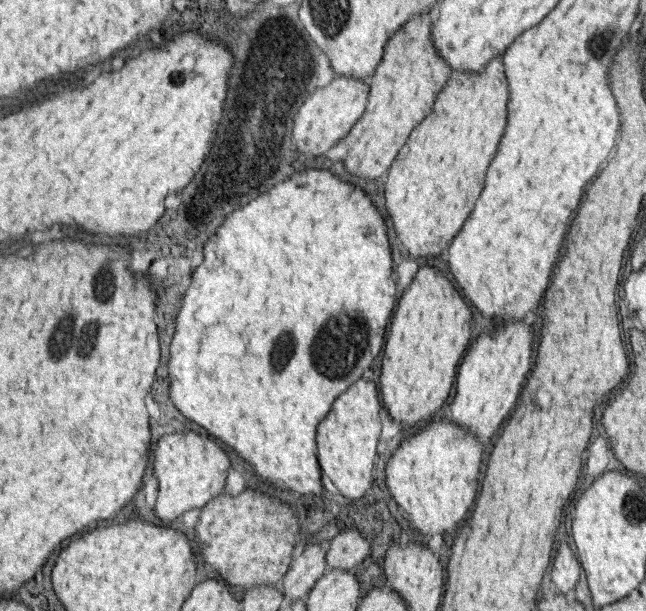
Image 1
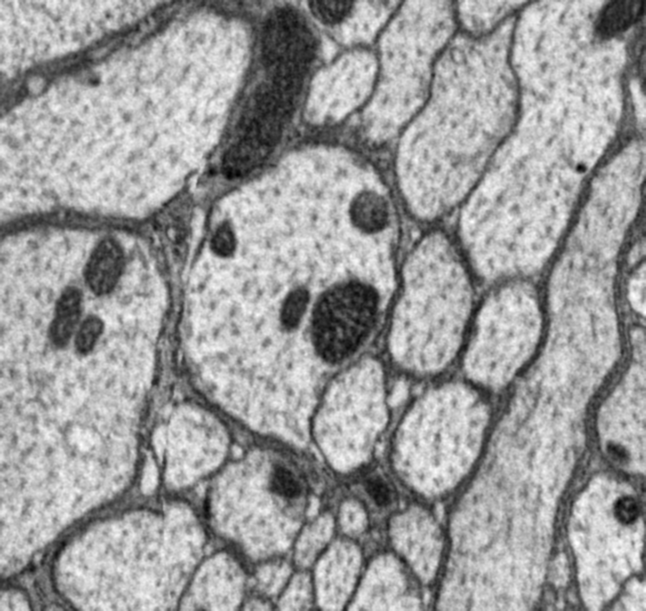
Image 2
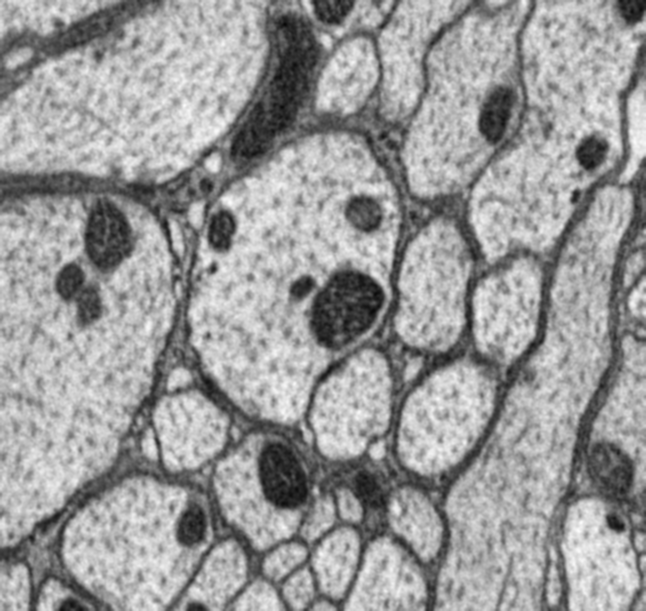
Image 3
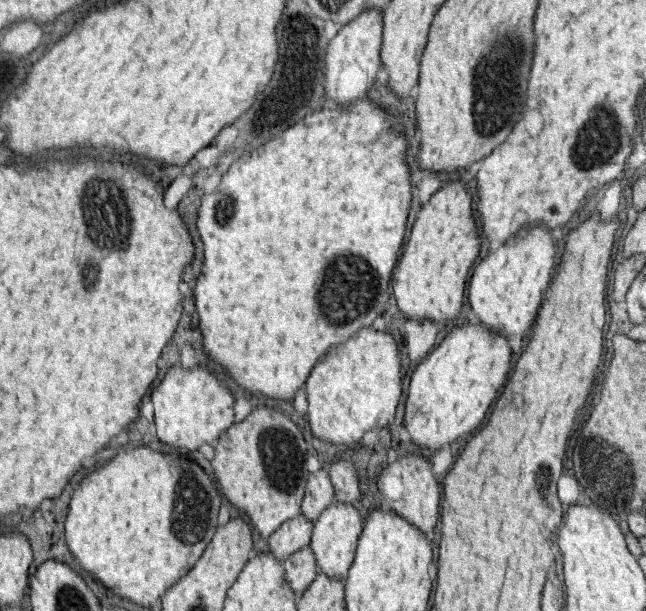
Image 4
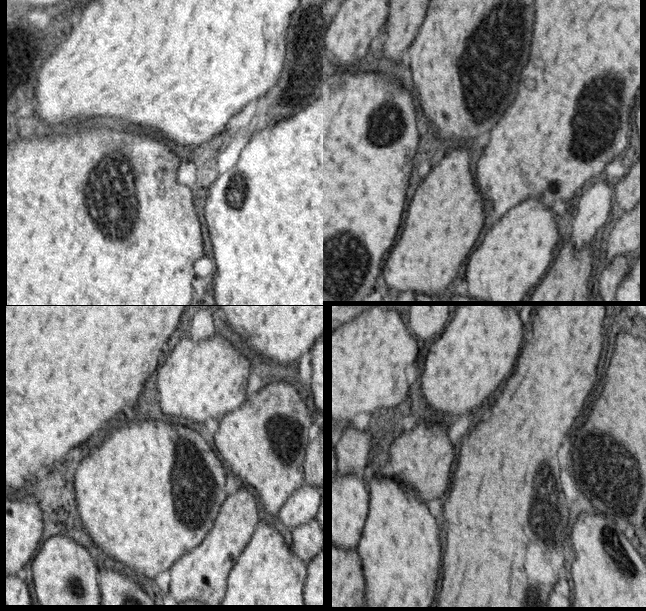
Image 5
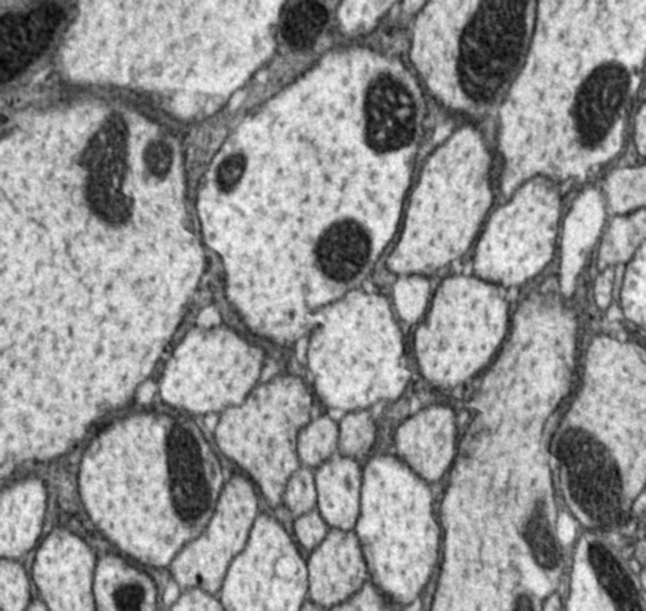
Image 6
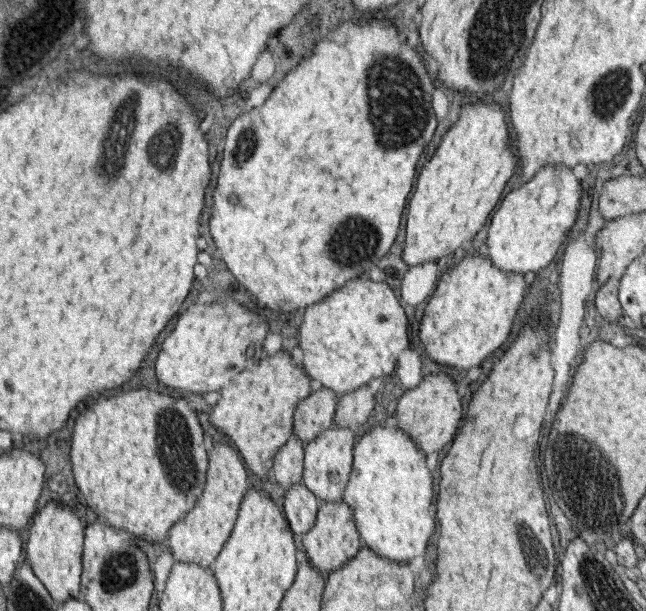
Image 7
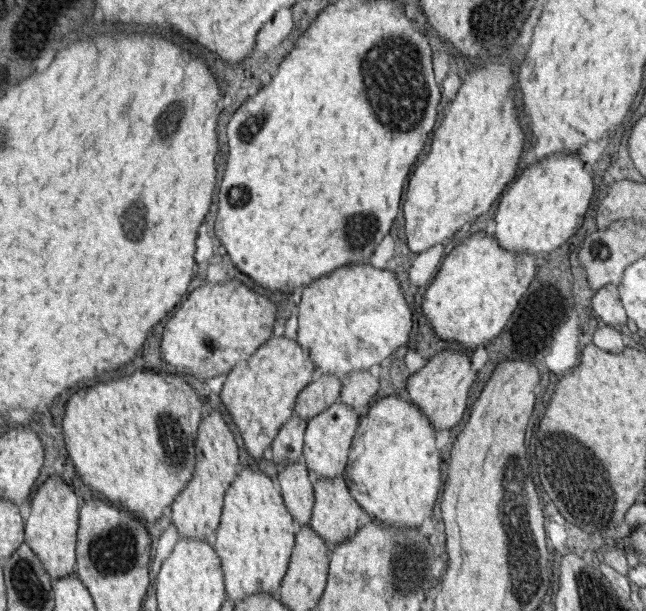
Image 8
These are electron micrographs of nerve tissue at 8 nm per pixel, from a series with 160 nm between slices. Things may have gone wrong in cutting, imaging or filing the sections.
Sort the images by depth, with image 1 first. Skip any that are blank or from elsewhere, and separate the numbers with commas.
1, 2, 3, 4, 5, 6, 7, 8

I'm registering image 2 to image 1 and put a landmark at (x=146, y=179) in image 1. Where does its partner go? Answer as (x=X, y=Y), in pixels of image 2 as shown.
(x=145, y=187)

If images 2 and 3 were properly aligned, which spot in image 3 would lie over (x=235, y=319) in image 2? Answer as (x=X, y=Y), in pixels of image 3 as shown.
(x=234, y=327)

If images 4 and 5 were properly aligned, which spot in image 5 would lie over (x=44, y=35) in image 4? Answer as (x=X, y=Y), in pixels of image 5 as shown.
(x=50, y=34)

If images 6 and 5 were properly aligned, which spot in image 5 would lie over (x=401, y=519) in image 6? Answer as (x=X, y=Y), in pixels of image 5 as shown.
(x=404, y=511)

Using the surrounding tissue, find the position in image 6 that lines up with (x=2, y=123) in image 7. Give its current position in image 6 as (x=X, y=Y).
(x=8, y=127)

